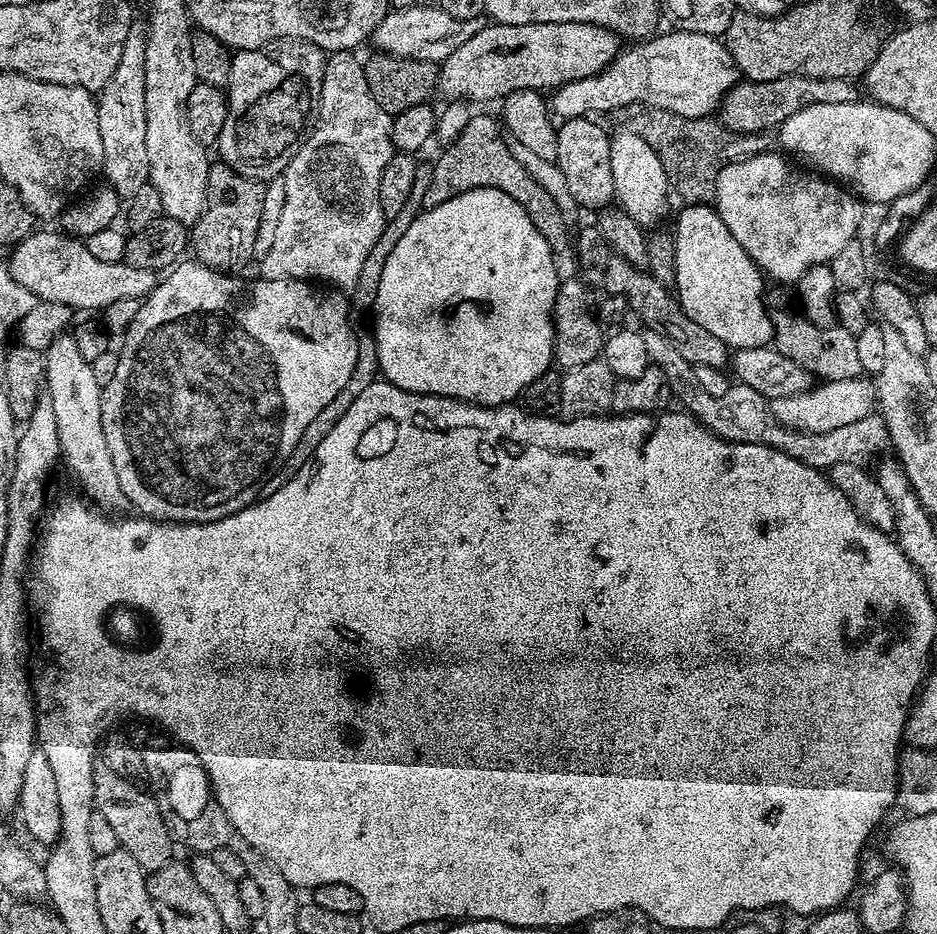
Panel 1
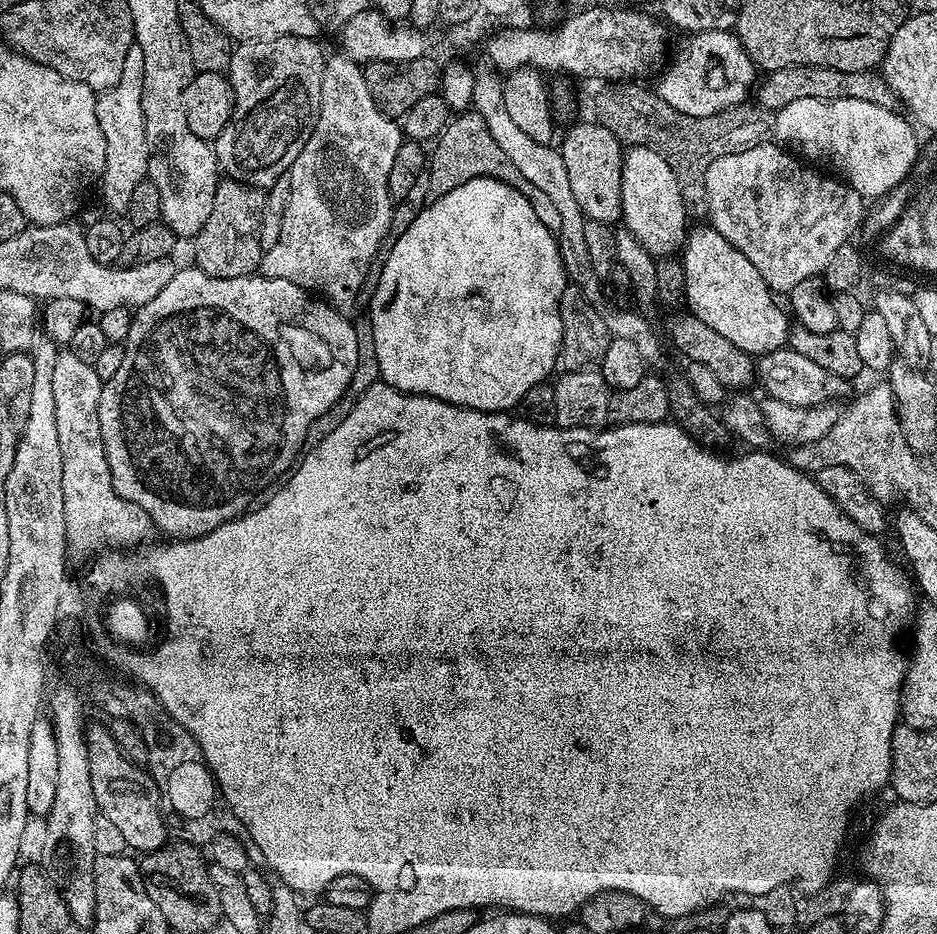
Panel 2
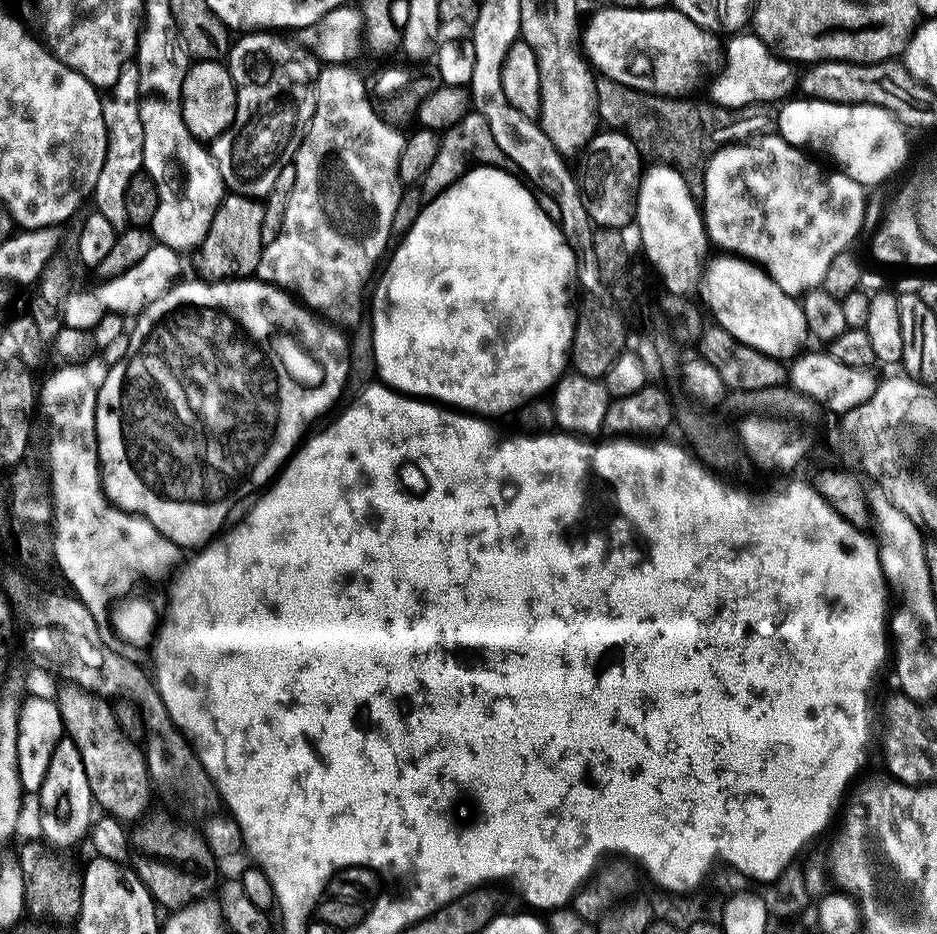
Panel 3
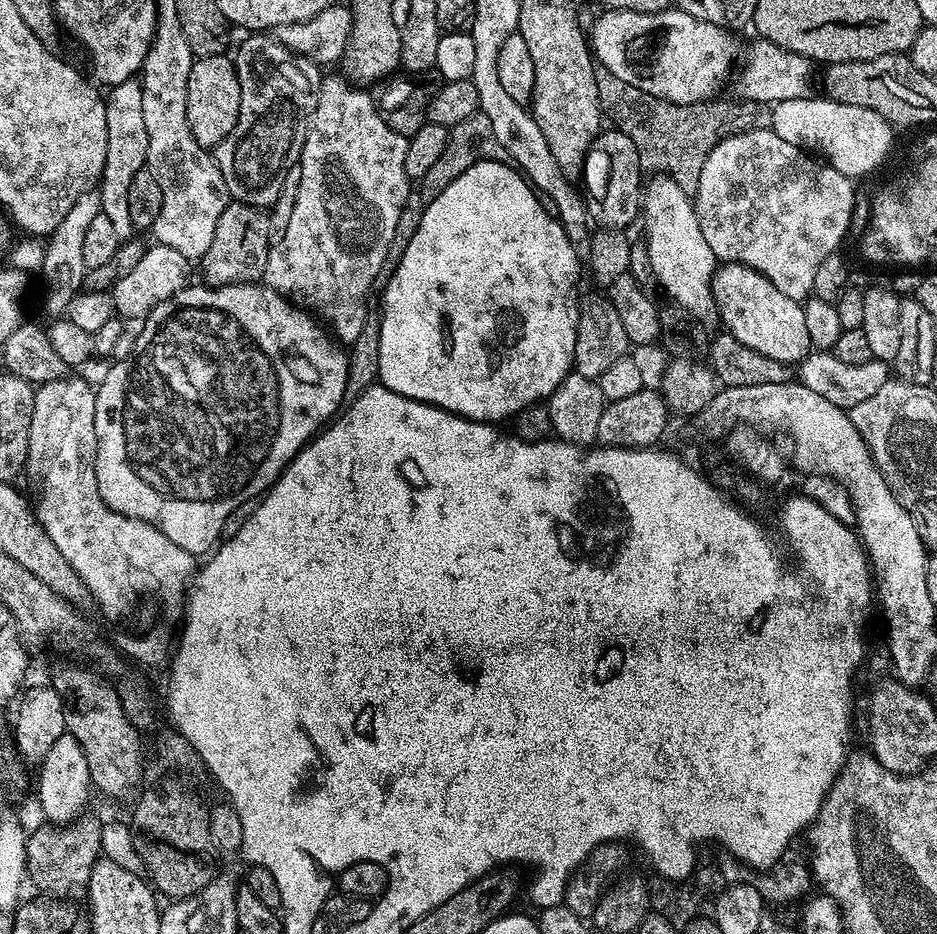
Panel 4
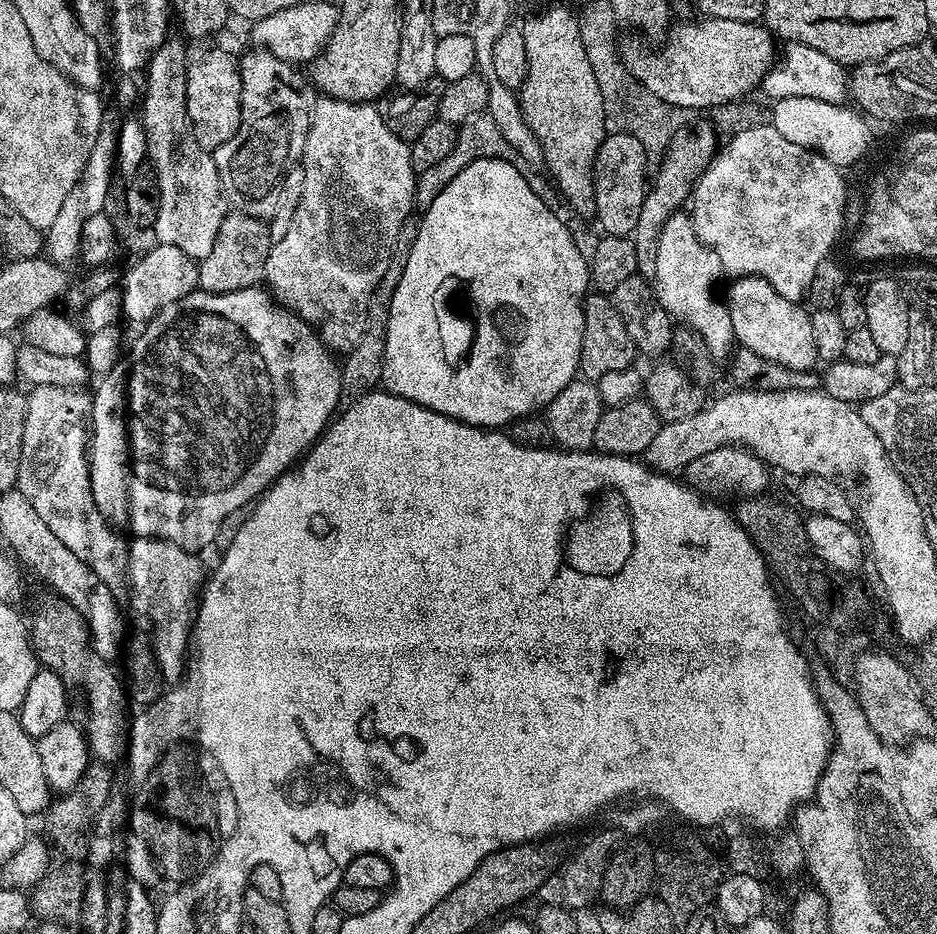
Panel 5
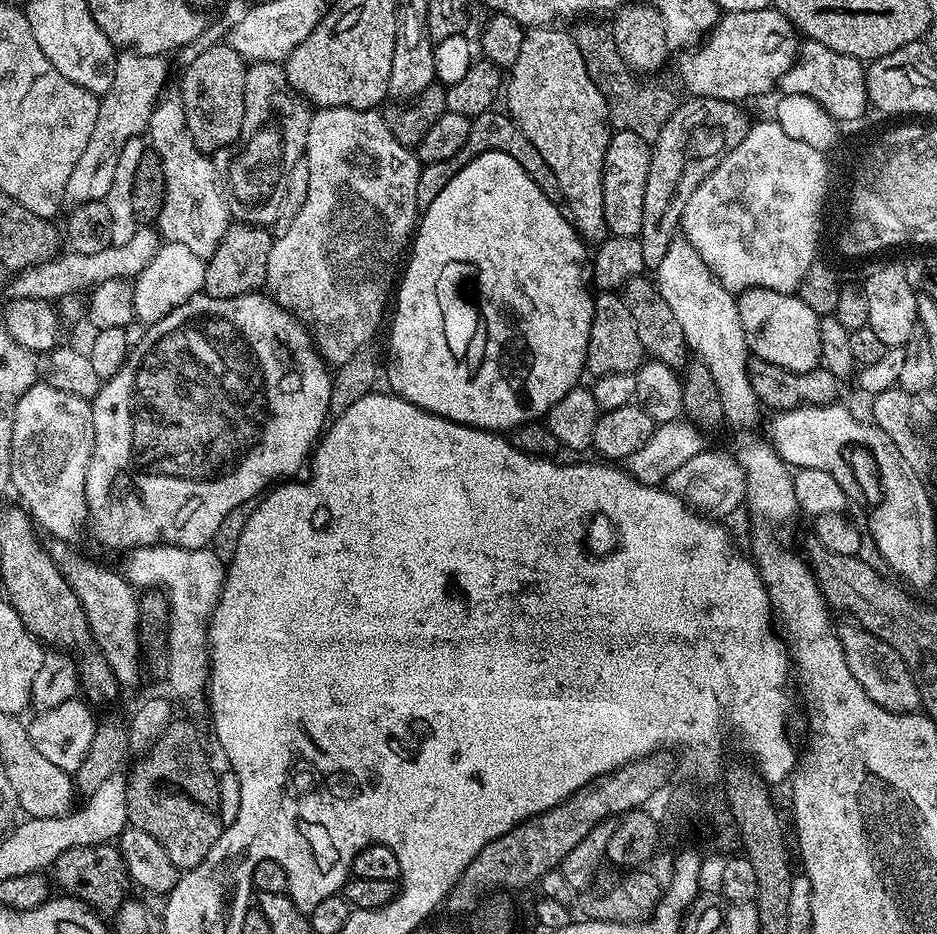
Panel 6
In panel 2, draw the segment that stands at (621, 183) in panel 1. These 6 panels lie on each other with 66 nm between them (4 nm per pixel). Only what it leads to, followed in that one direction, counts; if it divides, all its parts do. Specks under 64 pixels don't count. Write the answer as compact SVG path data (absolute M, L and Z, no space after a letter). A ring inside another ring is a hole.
M646 145L629 147L622 166L622 224L650 255L657 258L681 251L690 231L688 212L680 180L666 158Z

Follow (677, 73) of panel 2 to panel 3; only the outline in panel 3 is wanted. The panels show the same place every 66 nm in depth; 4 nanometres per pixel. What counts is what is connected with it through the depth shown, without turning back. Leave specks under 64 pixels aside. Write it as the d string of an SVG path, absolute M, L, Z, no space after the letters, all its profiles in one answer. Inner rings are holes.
M732 34L727 37L728 45L723 45L724 65L708 88L707 99L718 107L738 108L747 104L768 106L771 100L780 102L798 82L798 72L783 56L772 51L755 34Z

